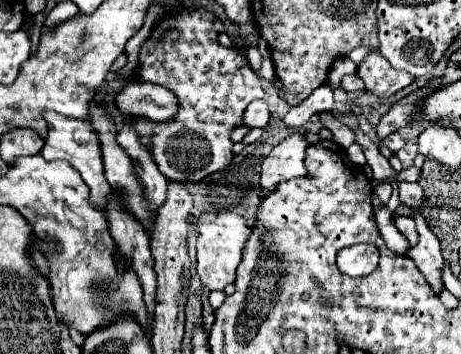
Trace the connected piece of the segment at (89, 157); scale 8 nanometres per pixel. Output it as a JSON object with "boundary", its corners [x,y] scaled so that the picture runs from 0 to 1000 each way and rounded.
{"boundary":[[[95,311],[91,328],[104,350],[104,379],[100,379],[95,418],[91,418],[87,435],[100,452],[143,452],[161,480],[169,480],[169,492],[178,497],[178,508],[195,531],[195,565],[204,576],[213,576],[217,588],[226,588],[230,554],[239,548],[239,520],[226,503],[217,395],[213,395],[213,379],[208,379],[204,356],[195,350],[195,339],[169,339],[169,333],[134,328],[134,322],[113,316],[113,311]]]}

